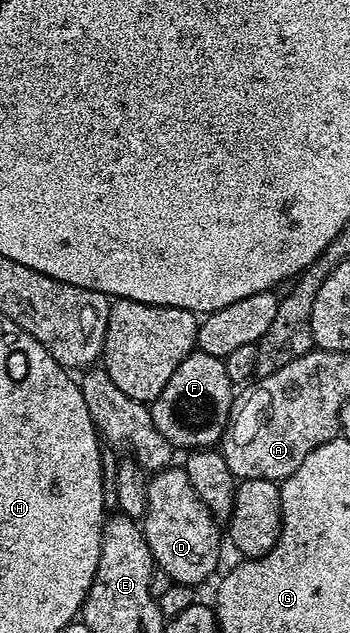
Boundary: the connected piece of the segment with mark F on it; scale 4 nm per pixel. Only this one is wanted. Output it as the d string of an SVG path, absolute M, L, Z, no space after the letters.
M192 352L177 372L169 376L169 384L161 388L161 396L150 403L153 424L165 440L183 452L214 447L233 418L231 391L233 385L224 370L224 359Z

